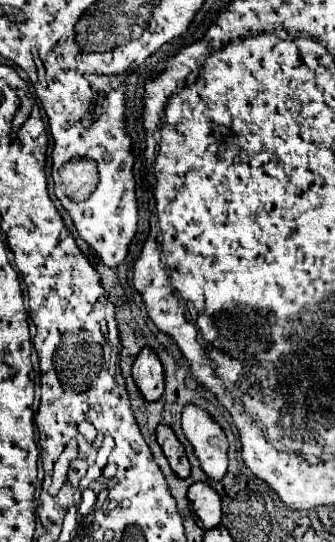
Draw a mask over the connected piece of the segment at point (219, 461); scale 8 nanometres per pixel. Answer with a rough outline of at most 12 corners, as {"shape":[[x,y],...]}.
{"shape":[[200,407],[182,411],[182,431],[208,479],[228,469],[220,425]]}

